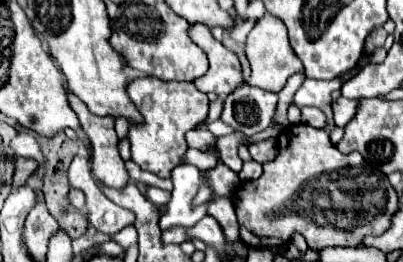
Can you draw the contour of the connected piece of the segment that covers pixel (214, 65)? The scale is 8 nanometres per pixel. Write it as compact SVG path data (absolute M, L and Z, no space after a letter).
M192 24L190 38L206 52L210 68L202 78L196 78L194 84L200 92L214 92L216 96L228 96L232 90L242 86L242 68L234 52L224 48L212 32L202 24Z

